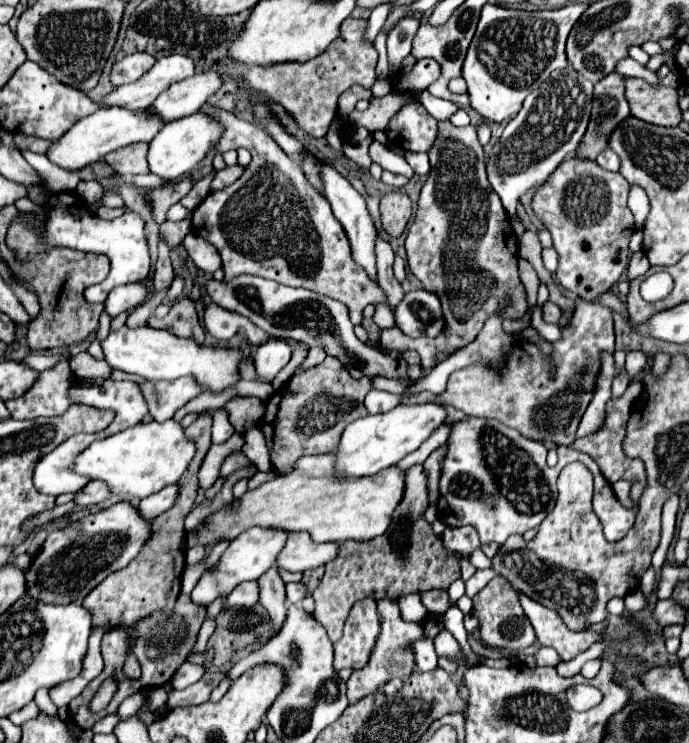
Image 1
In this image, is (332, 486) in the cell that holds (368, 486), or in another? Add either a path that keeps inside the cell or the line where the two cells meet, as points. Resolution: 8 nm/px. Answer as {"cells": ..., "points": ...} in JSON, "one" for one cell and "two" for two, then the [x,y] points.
{"cells":"one","points":[[350,487]]}

